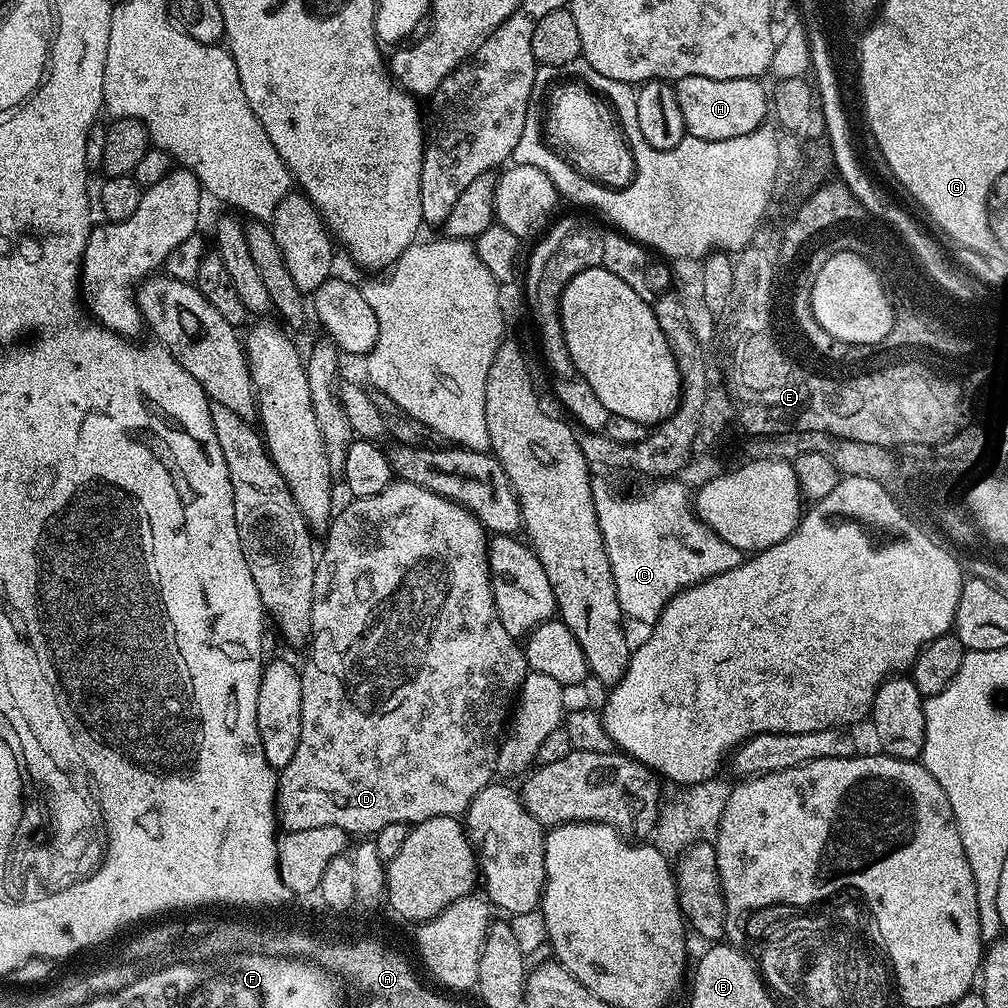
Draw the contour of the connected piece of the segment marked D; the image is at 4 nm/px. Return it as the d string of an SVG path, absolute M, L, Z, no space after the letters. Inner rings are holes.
M396 478L391 484L385 486L378 494L369 496L358 496L349 499L349 504L344 509L333 515L324 540L324 552L319 553L316 562L316 573L314 574L314 598L312 599L312 668L316 672L300 672L300 685L302 686L302 734L298 734L298 750L294 750L294 758L279 773L276 786L276 815L278 824L285 833L297 832L298 830L314 830L314 826L338 826L343 832L355 834L375 834L382 830L382 826L391 824L407 824L415 826L423 820L438 818L439 816L455 816L468 811L470 802L478 790L482 790L487 784L493 783L497 775L496 756L500 752L500 741L502 733L506 728L506 721L510 716L510 709L514 704L514 697L519 693L520 684L524 681L529 671L528 664L524 661L523 647L518 643L517 637L506 634L506 626L498 618L498 610L494 606L494 594L492 593L492 577L488 571L488 541L489 533L486 531L480 519L470 510L466 510L458 502L447 500L445 496L434 494L425 488L417 488L416 485Z

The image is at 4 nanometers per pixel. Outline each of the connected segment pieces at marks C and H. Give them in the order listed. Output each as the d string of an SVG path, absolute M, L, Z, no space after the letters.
M600 478L592 481L594 510L598 516L598 526L602 532L606 554L610 558L610 570L614 574L614 586L618 590L618 602L629 621L637 620L640 624L651 626L660 617L660 611L669 604L677 592L695 584L701 584L712 576L734 566L746 559L745 553L739 552L730 542L722 542L714 530L710 530L697 518L693 501L690 499L690 488L680 478L660 478L653 488L645 492L636 492L633 496L623 496L608 480Z
M682 78L675 81L678 106L682 108L682 118L688 136L703 140L725 140L750 134L765 123L764 115L770 112L770 96L760 85L759 79L719 80L718 78Z

